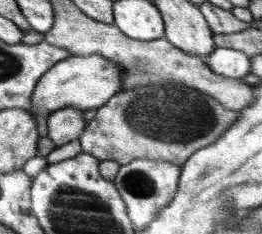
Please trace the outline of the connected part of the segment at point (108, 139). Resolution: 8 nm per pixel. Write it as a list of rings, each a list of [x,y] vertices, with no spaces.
[[[163,83],[163,85],[151,85],[151,87],[144,86],[137,91],[120,91],[104,106],[96,108],[96,117],[86,125],[84,133],[78,140],[83,153],[95,156],[100,162],[110,160],[119,166],[125,166],[135,159],[147,158],[182,167],[191,155],[201,147],[215,142],[239,117],[239,111],[224,108],[221,103],[193,87]]]

